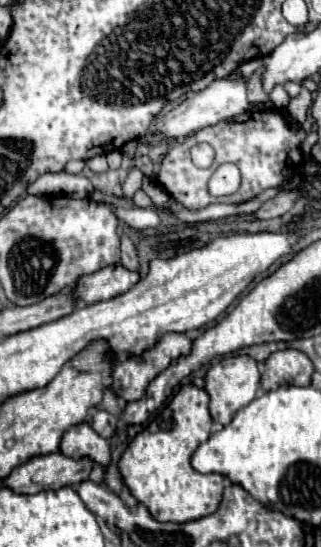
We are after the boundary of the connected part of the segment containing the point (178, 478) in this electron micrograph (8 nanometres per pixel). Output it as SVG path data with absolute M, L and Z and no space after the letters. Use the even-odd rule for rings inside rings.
M182 385L166 409L168 419L154 421L158 429L150 425L146 431L140 431L122 453L118 469L134 499L146 505L156 521L186 523L212 515L218 509L226 477L216 473L202 475L190 465L192 453L210 435L208 393L194 385Z

